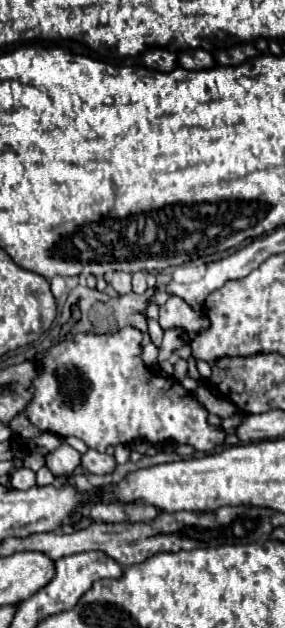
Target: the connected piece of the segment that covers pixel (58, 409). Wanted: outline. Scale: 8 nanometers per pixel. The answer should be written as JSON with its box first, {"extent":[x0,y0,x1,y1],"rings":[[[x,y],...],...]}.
{"extent":[26,329,224,453],"rings":[[[122,329],[120,333],[112,335],[78,333],[70,341],[64,341],[38,355],[42,369],[40,377],[36,377],[36,397],[26,409],[32,425],[54,435],[74,435],[98,453],[104,453],[108,445],[132,443],[136,439],[158,445],[176,441],[192,445],[196,451],[212,451],[216,445],[220,445],[224,441],[224,433],[206,423],[208,413],[198,405],[192,393],[182,389],[182,385],[172,377],[166,379],[152,375],[152,371],[144,367],[140,359],[140,341],[142,333],[138,329]]]}

